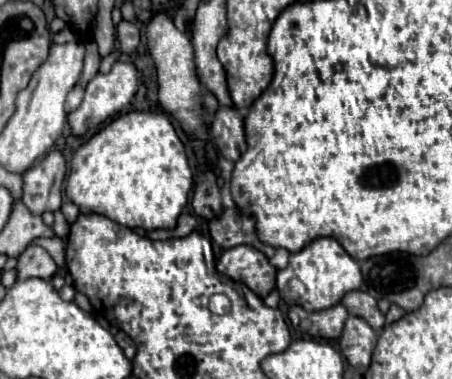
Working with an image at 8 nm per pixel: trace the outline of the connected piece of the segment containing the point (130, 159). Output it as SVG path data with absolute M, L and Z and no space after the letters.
M132 110L118 116L72 156L68 198L84 214L102 214L128 228L174 228L192 188L184 144L164 112Z

